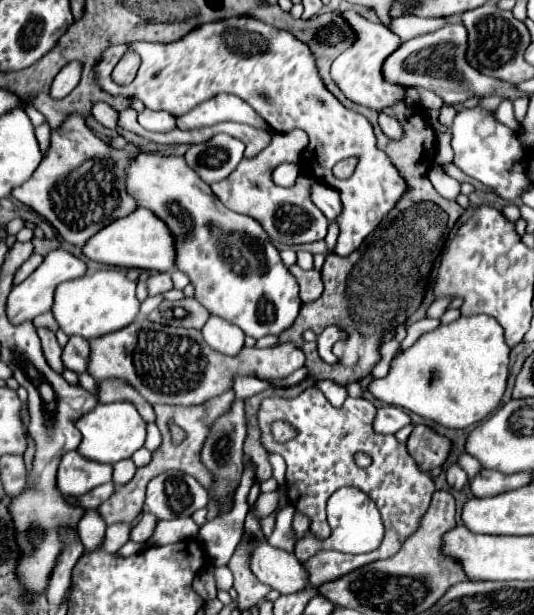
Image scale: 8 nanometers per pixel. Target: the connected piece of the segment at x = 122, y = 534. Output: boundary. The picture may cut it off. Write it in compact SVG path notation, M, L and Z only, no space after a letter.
M128 524L108 526L108 530L106 530L106 540L104 540L104 548L102 548L102 550L118 552L118 550L128 542L128 532L130 532L130 526L128 526Z

